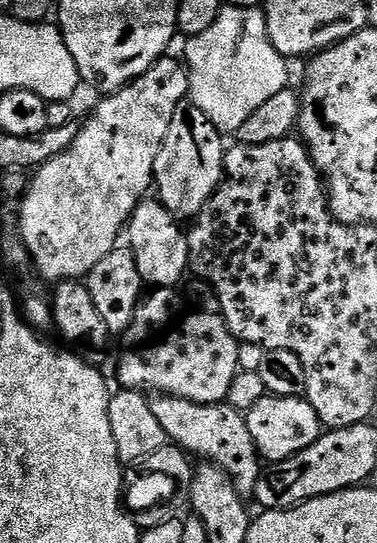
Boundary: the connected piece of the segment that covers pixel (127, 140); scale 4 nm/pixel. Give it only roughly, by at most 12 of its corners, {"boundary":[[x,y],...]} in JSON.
{"boundary":[[188,67],[101,97],[31,175],[18,237],[51,284],[87,279],[154,186]]}

